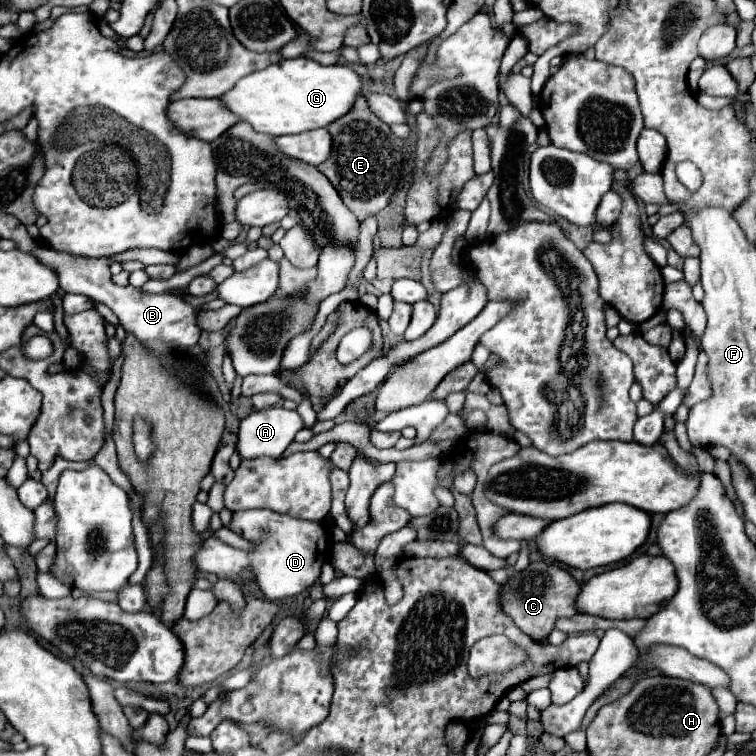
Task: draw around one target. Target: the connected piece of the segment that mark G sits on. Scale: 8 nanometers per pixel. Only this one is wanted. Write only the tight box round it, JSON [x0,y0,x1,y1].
[220,58,360,136]

